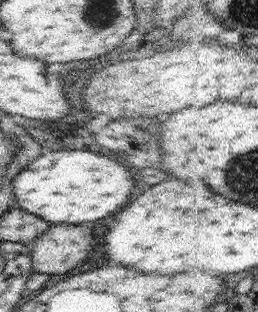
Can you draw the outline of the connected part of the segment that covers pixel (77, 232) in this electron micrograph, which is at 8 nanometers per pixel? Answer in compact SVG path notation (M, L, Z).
M54 225L31 247L33 270L62 275L78 267L94 247L96 239L88 227Z

